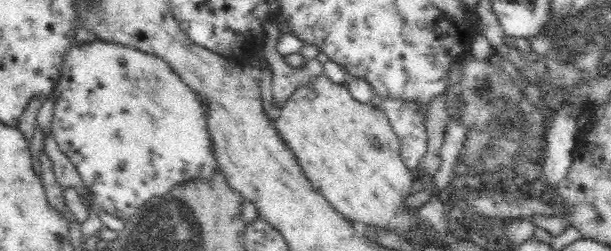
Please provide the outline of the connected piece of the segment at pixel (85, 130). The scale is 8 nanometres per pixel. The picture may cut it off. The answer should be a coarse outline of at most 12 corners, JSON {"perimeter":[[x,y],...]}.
{"perimeter":[[71,40],[52,134],[122,220],[217,166],[159,57]]}

